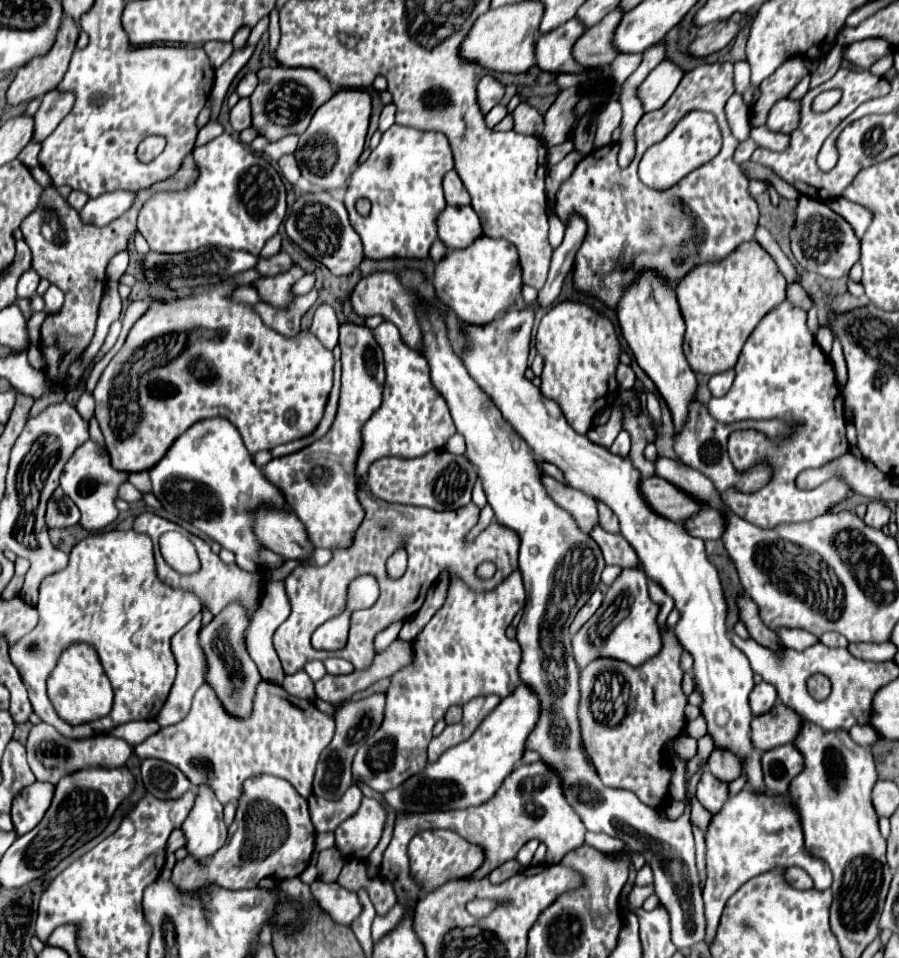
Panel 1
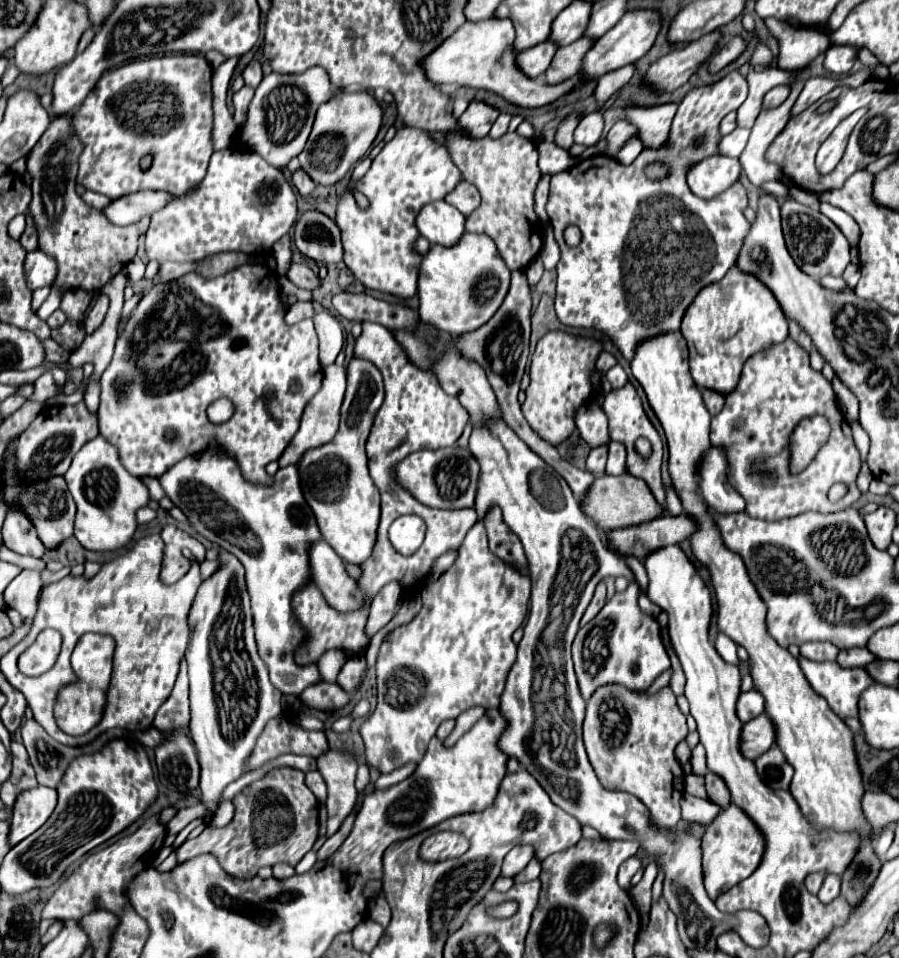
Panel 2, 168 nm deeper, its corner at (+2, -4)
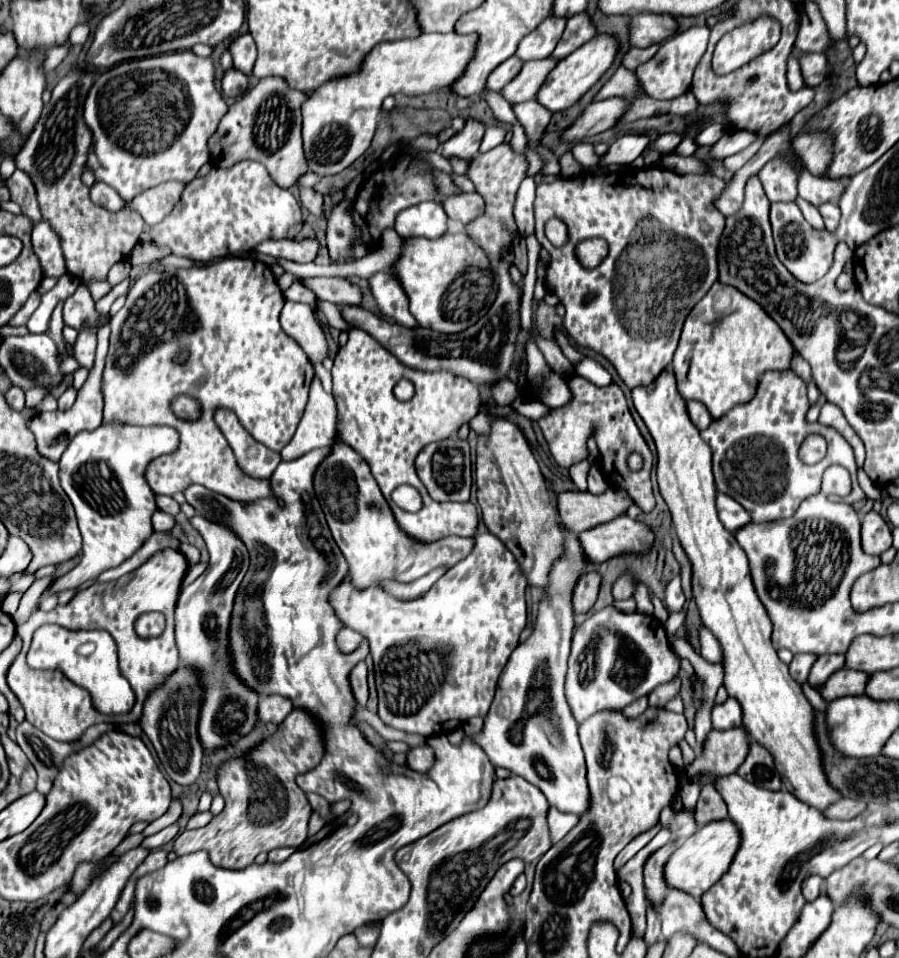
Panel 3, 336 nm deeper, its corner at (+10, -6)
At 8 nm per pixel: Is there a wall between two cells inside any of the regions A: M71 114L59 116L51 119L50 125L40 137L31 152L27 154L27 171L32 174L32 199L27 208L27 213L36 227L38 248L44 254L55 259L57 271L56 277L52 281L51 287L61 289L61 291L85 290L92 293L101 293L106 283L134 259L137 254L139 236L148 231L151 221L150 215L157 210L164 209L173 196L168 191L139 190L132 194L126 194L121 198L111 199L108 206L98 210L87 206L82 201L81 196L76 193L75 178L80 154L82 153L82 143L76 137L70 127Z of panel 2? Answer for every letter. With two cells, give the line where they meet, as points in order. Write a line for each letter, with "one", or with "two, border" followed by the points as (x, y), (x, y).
A: two, border (101, 210), (101, 213), (110, 222), (120, 226), (138, 221), (143, 216), (149, 216)

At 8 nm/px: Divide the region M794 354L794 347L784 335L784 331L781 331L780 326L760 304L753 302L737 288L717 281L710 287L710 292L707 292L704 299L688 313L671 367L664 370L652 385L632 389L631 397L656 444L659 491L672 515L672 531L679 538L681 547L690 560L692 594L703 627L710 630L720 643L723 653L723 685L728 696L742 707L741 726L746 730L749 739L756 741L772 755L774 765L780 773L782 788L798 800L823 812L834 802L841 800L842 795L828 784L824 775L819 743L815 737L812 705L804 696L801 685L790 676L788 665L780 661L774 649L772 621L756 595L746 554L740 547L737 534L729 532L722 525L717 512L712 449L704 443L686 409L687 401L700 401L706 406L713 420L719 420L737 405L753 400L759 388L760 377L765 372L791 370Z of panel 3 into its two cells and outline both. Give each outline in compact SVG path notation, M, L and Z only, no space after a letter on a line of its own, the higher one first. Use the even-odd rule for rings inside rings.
M717 281L688 313L670 369L675 374L678 393L684 401L700 401L713 420L719 420L739 404L753 400L760 377L768 371L791 370L794 347L780 326L772 320L760 304L753 302L737 288Z
M670 368L664 370L652 385L636 387L631 391L635 409L656 444L659 491L672 515L672 531L679 538L681 547L690 560L692 594L703 627L710 630L720 643L723 653L723 685L728 696L742 707L741 726L746 730L749 739L756 741L772 755L774 765L780 773L782 788L796 796L798 800L823 812L834 802L841 800L842 795L828 784L824 775L819 743L815 737L812 705L804 696L801 685L790 676L788 665L780 661L774 649L772 621L756 595L749 562L743 548L740 547L738 536L729 532L721 523L716 507L717 487L713 473L712 449L704 443L700 431L688 417L687 401L684 401L678 393L675 374Z

